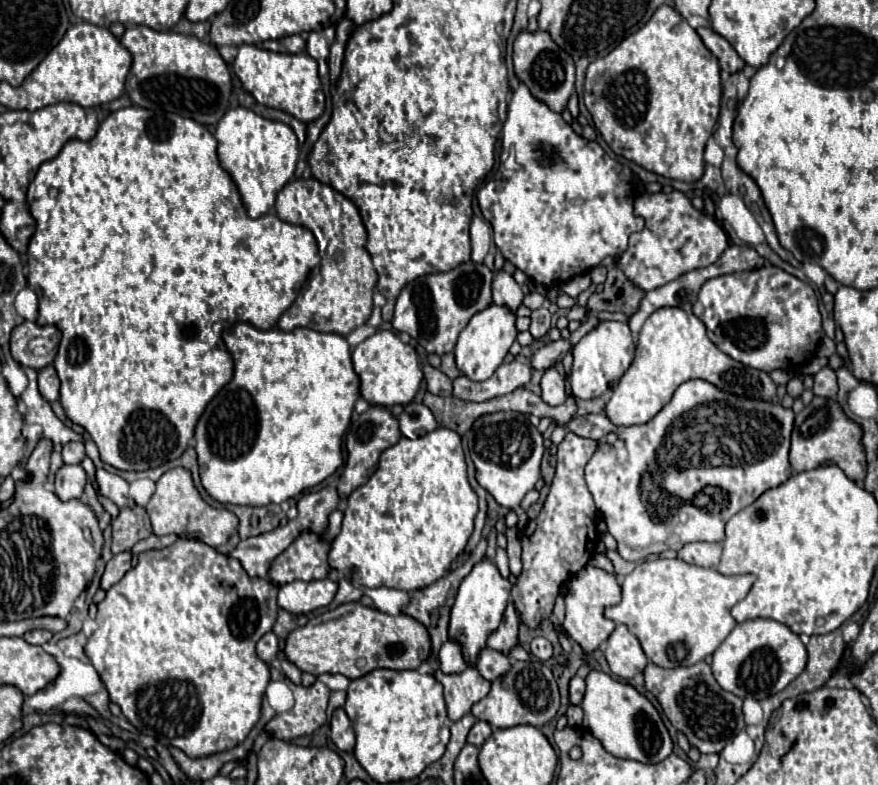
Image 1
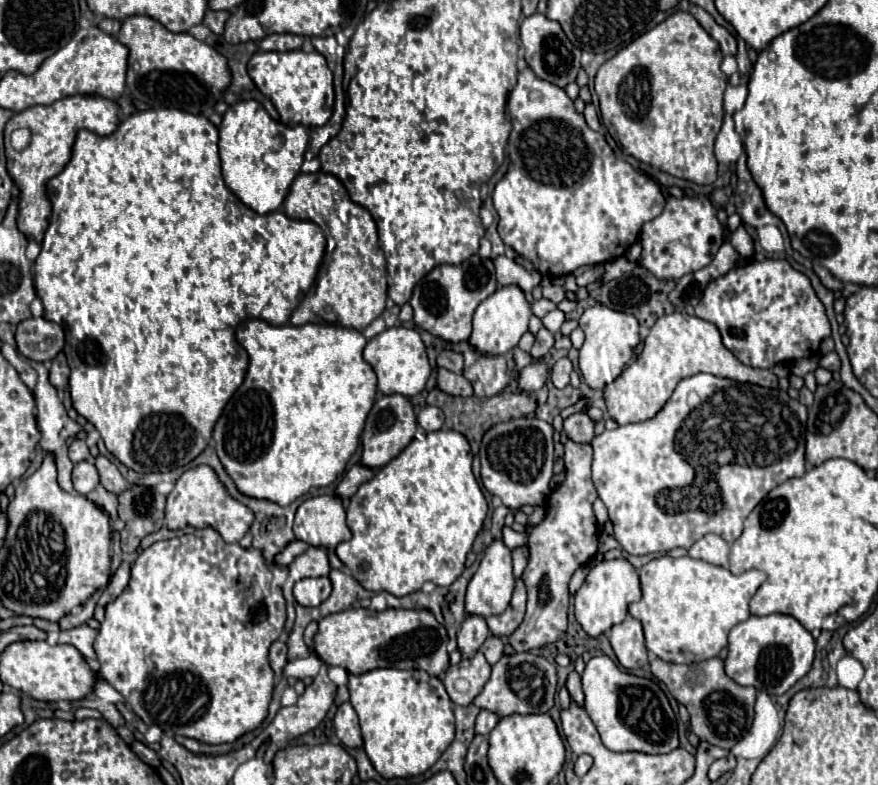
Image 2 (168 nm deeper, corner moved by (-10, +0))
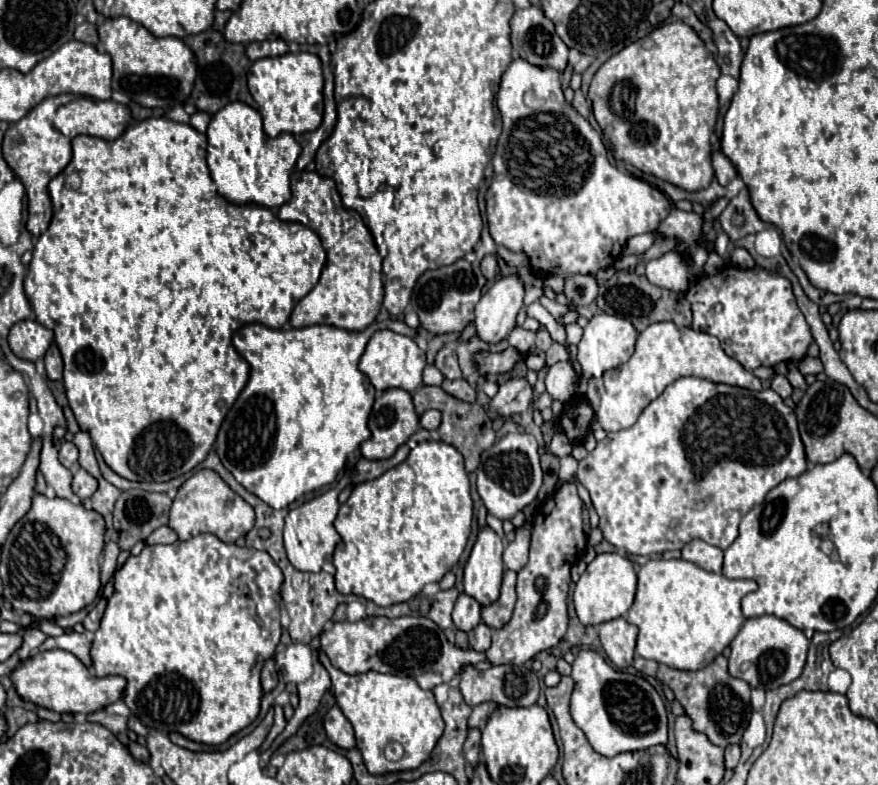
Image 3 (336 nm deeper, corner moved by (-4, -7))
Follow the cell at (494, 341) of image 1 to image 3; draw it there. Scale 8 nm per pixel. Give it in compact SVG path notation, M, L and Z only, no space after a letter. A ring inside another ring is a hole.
M517 275L497 279L475 309L477 335L487 343L499 343L515 329L515 317L523 307L525 285Z

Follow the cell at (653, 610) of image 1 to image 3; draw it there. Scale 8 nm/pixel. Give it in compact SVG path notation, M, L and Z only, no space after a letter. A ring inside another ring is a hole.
M651 559L639 569L637 579L639 583L635 601L625 615L629 623L639 627L635 649L637 655L685 671L701 669L723 653L723 649L733 641L733 637L745 623L745 617L741 613L741 599L757 589L757 583L753 579L727 579L725 575L705 571L685 559Z

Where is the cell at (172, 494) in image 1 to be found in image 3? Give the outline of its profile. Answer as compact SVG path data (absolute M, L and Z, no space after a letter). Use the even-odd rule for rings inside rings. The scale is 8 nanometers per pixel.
M201 469L179 487L167 525L177 531L179 539L191 539L201 533L213 533L225 543L235 543L255 525L255 511L245 499L231 491L231 487L213 469Z

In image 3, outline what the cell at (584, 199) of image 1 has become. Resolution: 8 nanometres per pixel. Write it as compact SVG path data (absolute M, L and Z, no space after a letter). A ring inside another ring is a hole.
M517 57L511 61L511 65L507 67L507 71L503 73L501 77L501 83L499 83L499 91L497 91L497 107L501 111L501 119L503 119L503 133L499 137L499 143L497 143L497 151L493 155L493 169L495 169L495 175L493 175L493 181L487 189L487 195L485 195L485 203L487 203L487 221L489 221L489 231L491 231L491 237L497 245L505 245L509 251L513 253L527 253L529 259L531 259L531 265L535 269L535 273L539 273L541 277L549 277L549 275L559 275L559 277L569 277L569 275L575 275L575 273L583 273L583 275L595 275L599 269L607 269L611 267L617 257L621 255L623 251L623 245L627 243L629 237L633 235L639 235L639 233L647 233L647 231L653 231L657 229L657 225L669 215L671 211L671 203L669 199L665 197L665 193L661 193L657 187L637 179L637 177L631 177L631 175L625 175L621 173L615 165L609 163L607 159L607 149L601 141L601 135L589 125L587 119L583 119L571 103L565 101L563 97L563 89L561 89L561 73L553 67L537 67L537 65L531 65L529 61ZM533 93L537 101L533 101L535 105L527 103L527 95Z

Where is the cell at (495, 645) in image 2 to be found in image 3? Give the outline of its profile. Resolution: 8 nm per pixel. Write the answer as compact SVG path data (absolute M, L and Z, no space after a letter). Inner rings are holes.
M481 621L477 627L473 627L473 629L467 633L471 647L473 647L475 651L485 651L485 649L489 649L491 631L493 631L493 629L491 629L489 625L485 625L483 621Z

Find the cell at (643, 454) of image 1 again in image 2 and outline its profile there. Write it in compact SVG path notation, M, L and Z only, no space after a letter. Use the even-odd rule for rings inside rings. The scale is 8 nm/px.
M695 374L695 376L683 378L677 384L673 396L667 400L667 404L659 410L659 414L655 418L637 422L637 424L619 426L615 430L603 430L591 442L593 452L595 452L593 454L593 482L599 492L599 498L603 500L603 504L609 510L609 520L613 522L613 528L615 528L615 540L621 544L621 548L627 554L633 554L633 556L645 556L645 554L653 554L653 552L669 552L677 546L691 548L693 542L697 542L699 538L703 538L709 532L719 534L729 544L735 542L743 530L743 520L775 486L783 484L789 478L805 474L805 470L807 470L807 466L805 466L805 422L807 422L807 408L803 404L799 404L799 400L793 400L787 392L783 392L779 388L769 390L769 388L761 388L755 384L739 384L735 380L717 378L713 374ZM705 458L717 458L713 468L705 470Z

